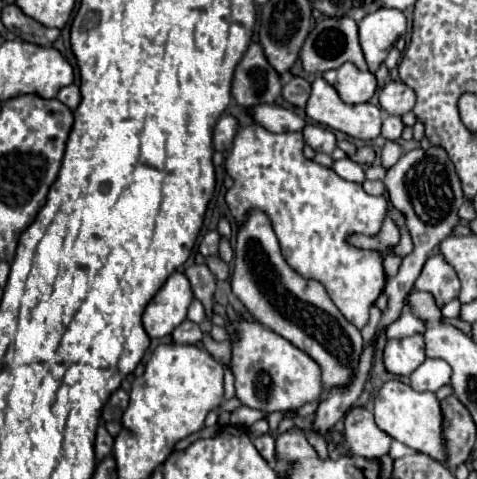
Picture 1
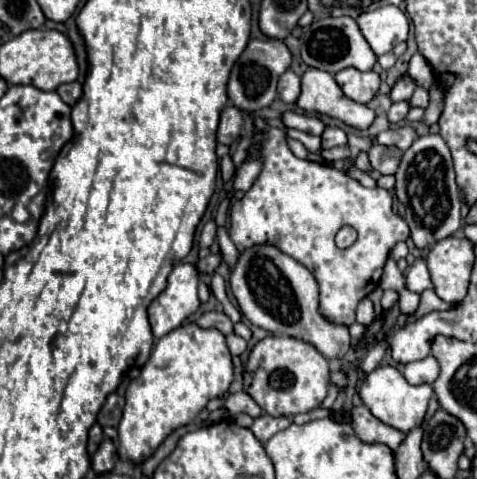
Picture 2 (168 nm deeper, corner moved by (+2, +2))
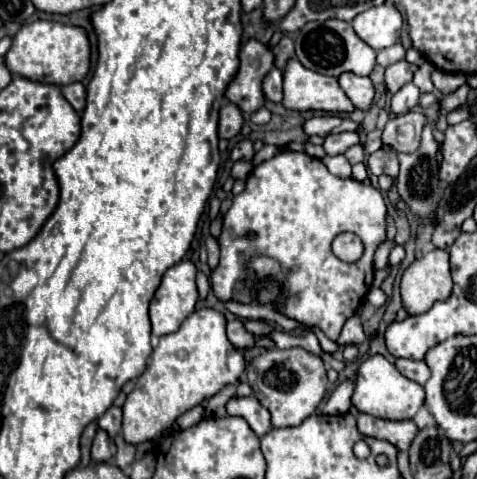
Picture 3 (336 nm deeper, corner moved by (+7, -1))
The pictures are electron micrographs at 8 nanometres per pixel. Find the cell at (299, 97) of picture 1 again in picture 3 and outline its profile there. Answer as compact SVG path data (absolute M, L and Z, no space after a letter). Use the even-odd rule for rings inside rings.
M272 69L262 81L262 89L264 89L264 95L268 101L280 103L282 101L282 71Z

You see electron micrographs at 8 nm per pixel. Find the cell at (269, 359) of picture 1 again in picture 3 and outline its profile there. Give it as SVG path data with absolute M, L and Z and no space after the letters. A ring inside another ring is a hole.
M302 347L268 349L252 359L246 369L248 385L260 403L270 411L274 427L296 427L310 417L326 393L326 369L320 357L308 353Z

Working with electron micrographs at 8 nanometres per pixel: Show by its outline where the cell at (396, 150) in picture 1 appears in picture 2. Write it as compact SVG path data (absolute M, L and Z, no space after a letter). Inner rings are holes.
M399 126L399 128L389 128L385 132L381 132L377 136L377 144L383 146L397 146L399 150L405 150L411 146L411 142L415 140L415 130L409 126Z

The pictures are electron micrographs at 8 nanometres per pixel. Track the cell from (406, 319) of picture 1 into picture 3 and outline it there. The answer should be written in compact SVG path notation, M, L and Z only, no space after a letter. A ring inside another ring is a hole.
M346 379L342 385L336 387L332 397L324 405L324 415L342 415L350 409L350 397L352 397L352 379Z

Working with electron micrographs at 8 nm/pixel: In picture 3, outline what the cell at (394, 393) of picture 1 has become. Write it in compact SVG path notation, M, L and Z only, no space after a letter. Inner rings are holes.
M370 355L356 371L354 375L354 393L352 393L352 405L360 413L368 413L382 419L412 419L416 411L424 405L424 389L422 385L410 381L404 377L394 363L390 363L382 355Z

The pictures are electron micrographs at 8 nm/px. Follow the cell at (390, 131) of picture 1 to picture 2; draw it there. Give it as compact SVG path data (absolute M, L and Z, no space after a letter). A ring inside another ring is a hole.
M401 102L401 104L391 104L389 112L387 112L387 118L389 118L389 124L399 124L409 112L409 102Z

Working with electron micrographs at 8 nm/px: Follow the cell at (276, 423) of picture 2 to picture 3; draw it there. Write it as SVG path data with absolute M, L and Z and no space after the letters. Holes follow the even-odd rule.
M250 395L250 397L230 397L228 403L226 403L226 411L228 411L228 415L244 417L258 437L262 437L272 427L268 409L262 407L260 401L254 395Z

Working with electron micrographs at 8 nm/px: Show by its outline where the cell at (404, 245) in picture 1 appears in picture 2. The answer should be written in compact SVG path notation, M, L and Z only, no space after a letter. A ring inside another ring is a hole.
M255 117L253 126L255 133L249 147L249 156L260 156L263 160L263 170L257 176L251 190L241 200L237 200L235 206L231 208L229 238L233 240L233 244L239 250L247 248L255 242L271 242L281 252L289 254L291 258L295 258L297 262L307 266L315 274L317 282L321 284L321 298L319 298L321 314L337 324L351 326L355 322L357 304L379 286L389 252L395 248L397 242L401 242L401 240L405 242L409 238L409 226L405 224L403 218L399 218L393 212L393 198L387 190L383 190L379 186L365 188L351 176L343 174L341 170L335 170L333 166L299 160L291 152L285 132L269 126L260 117ZM341 226L353 226L359 232L357 242L345 250L339 250L335 246L335 234Z

